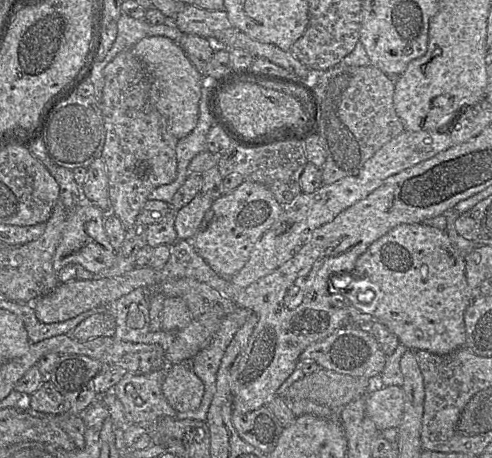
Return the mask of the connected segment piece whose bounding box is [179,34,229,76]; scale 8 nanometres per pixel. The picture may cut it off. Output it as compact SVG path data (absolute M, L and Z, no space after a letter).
M184 34L179 45L202 76L206 76L208 64L215 51L229 49L215 39L207 39L195 34Z

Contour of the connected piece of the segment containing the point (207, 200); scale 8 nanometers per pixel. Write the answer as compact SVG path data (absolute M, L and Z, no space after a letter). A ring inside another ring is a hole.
M199 193L176 211L175 230L179 240L192 240L214 200L209 195Z

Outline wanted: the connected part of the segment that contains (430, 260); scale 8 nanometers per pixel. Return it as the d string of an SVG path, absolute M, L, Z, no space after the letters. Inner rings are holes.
M400 224L391 229L384 236L373 242L356 261L352 272L351 283L344 293L349 302L362 313L370 315L374 321L385 325L397 338L400 344L406 346L409 351L426 350L437 355L447 355L465 346L464 313L468 305L468 287L465 277L465 260L457 248L450 241L444 230L437 229L426 224Z

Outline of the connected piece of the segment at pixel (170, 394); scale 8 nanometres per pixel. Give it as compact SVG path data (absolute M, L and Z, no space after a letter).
M186 363L167 364L164 370L165 376L161 388L171 407L178 412L197 409L204 395L201 379Z

